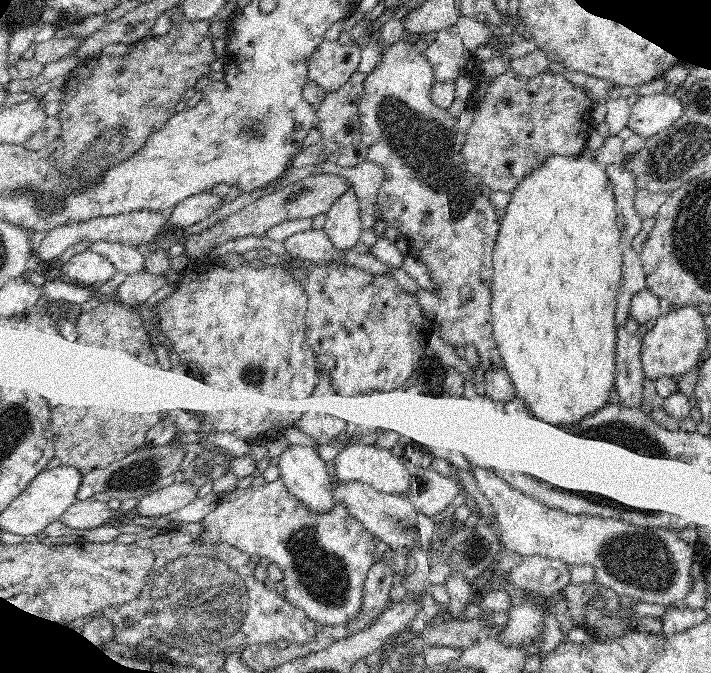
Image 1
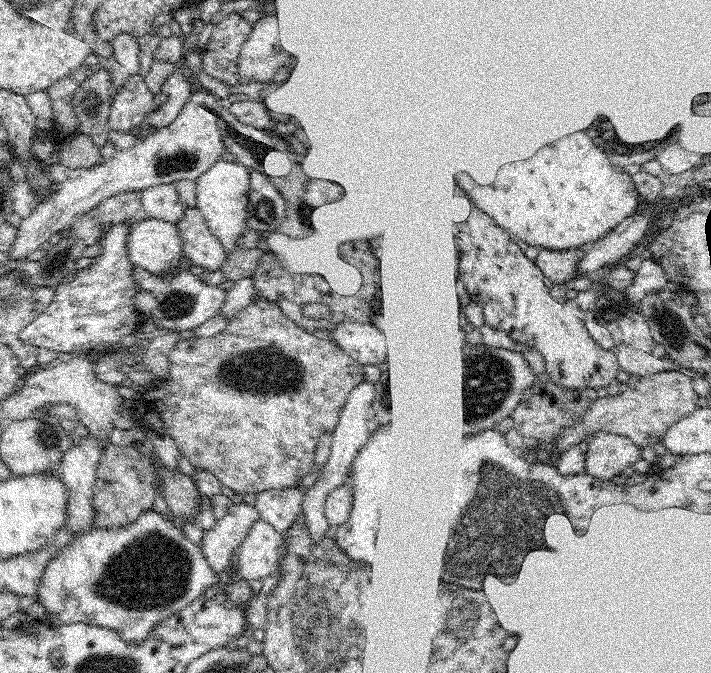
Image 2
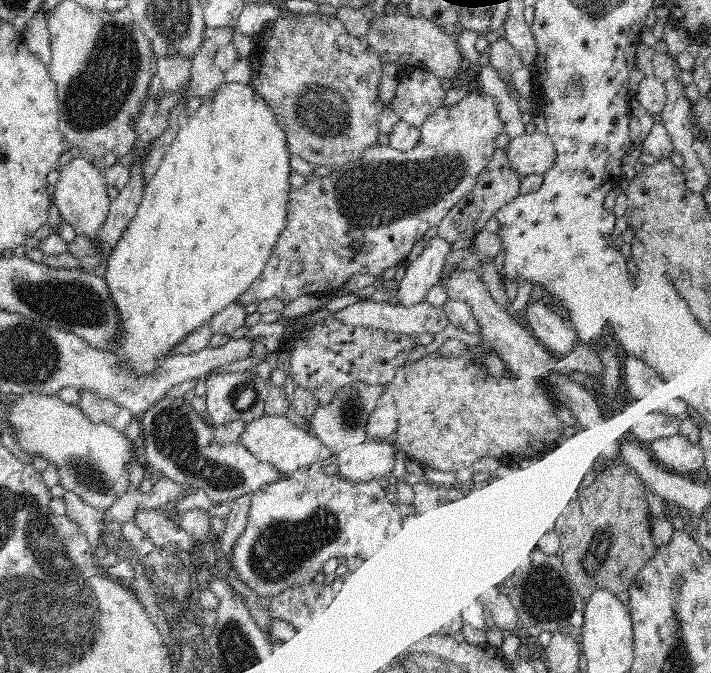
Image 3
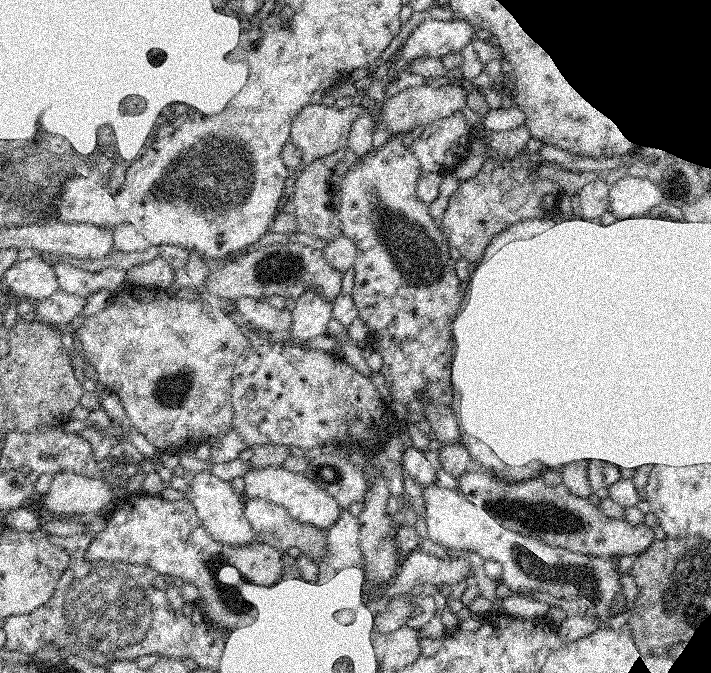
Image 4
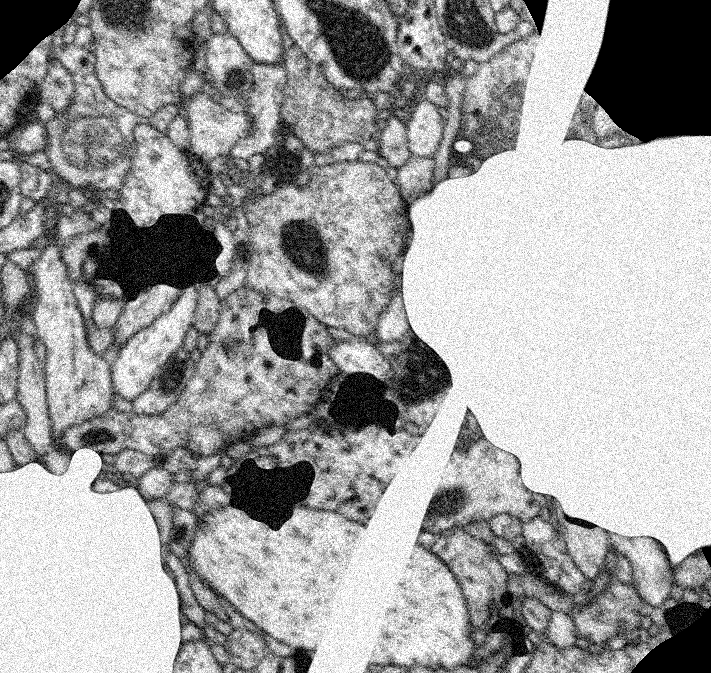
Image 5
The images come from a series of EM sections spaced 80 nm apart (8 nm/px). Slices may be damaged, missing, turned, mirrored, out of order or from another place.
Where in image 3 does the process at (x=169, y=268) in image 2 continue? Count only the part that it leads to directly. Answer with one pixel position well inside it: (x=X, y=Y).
(x=368, y=460)

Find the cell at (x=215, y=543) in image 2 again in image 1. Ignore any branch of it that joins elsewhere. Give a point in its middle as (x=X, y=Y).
(x=135, y=289)

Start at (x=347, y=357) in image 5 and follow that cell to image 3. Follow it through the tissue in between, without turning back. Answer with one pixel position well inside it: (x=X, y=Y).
(x=422, y=275)

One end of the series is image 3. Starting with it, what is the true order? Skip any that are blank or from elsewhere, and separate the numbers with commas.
3, 1, 4, 5, 2

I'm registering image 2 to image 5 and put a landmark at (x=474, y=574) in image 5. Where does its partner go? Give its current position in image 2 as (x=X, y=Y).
(x=578, y=257)

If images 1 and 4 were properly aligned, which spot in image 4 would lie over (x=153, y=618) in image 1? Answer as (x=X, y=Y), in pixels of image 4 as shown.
(x=56, y=629)

